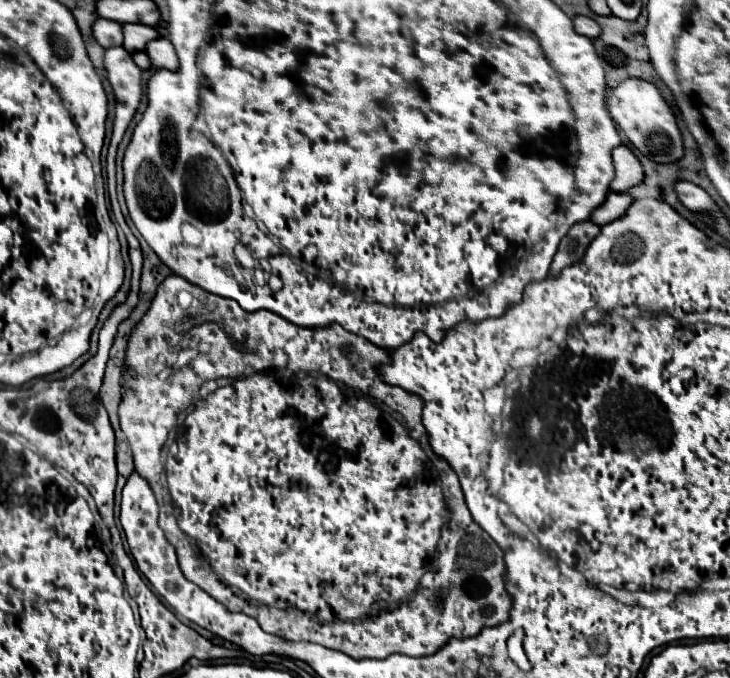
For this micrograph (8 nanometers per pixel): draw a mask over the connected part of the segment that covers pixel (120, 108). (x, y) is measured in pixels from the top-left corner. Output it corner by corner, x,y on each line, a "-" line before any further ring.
111,47
105,51
105,71
115,95
115,137
109,149
117,149
125,127
129,127
139,101
141,101
141,69
135,67
131,55
123,47

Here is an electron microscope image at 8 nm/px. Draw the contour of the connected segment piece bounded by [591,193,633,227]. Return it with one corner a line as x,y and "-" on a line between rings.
609,193
605,203
591,213
591,221
601,227
605,223
621,219
627,213
631,203
633,203
633,199
627,193

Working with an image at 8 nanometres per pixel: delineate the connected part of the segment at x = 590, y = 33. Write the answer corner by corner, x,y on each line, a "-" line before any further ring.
583,15
573,17
573,25
575,25
577,33
581,33
581,35
585,35
589,39
595,39
595,37
601,35
601,27
593,19
589,19
589,17
583,17

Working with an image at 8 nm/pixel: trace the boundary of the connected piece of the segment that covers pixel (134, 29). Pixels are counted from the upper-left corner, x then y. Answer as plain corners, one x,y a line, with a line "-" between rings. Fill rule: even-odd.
123,23
123,47
129,53
135,51
143,51
143,47
151,41
157,39
157,31
149,25
141,25
141,23

